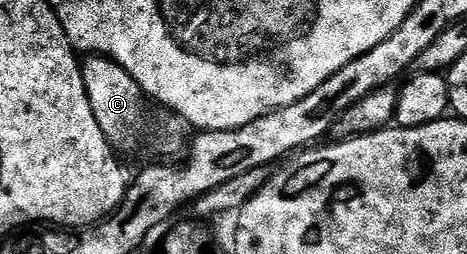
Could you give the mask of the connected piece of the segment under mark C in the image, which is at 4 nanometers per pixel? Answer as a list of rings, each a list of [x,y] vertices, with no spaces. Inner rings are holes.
[[[92,54],[82,62],[82,79],[85,81],[86,92],[89,93],[90,104],[93,106],[94,117],[105,133],[106,139],[116,152],[135,151],[146,143],[152,143],[163,155],[175,155],[179,151],[179,127],[181,123],[174,114],[162,113],[154,115],[147,108],[148,96],[129,77],[129,73],[121,65],[111,59]]]

